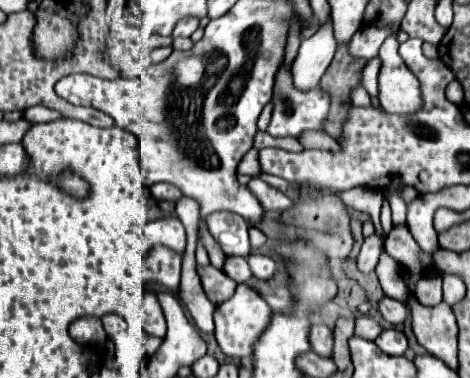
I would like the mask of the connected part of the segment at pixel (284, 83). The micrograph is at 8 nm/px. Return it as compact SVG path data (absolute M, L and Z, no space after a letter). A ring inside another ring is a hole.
M282 65L278 75L276 75L276 85L274 85L274 113L272 113L272 121L268 125L268 133L274 133L276 137L286 137L286 135L292 135L292 137L298 137L304 129L322 129L322 123L328 115L328 105L330 105L330 99L328 95L316 87L308 93L302 93L298 89L294 89L292 85L292 73Z

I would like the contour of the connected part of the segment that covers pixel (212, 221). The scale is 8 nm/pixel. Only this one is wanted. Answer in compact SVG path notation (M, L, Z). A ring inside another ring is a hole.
M214 211L214 213L208 215L206 223L208 223L210 235L216 241L220 237L220 233L224 233L224 231L230 231L234 235L234 251L226 249L228 255L248 255L248 251L250 251L248 225L246 225L246 221L240 215L228 213L228 211Z

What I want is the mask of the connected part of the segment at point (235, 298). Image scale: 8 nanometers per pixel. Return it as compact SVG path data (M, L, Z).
M238 285L236 293L222 305L216 307L214 311L214 323L216 323L216 339L222 347L222 351L230 357L250 357L254 343L262 337L262 333L268 329L268 321L272 319L272 309L270 305L262 299L262 295L248 287L248 285Z

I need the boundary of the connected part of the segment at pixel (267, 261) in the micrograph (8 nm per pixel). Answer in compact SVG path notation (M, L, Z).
M252 253L248 255L248 263L250 263L250 269L252 269L252 275L258 277L258 279L264 279L268 281L268 277L274 275L274 267L276 267L276 261L266 255L266 253Z

